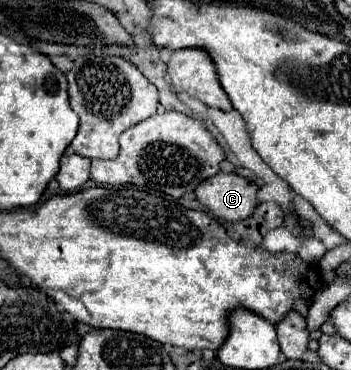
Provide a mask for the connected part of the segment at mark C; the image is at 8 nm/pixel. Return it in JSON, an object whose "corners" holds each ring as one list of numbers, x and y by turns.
{"corners":[[218,173,202,181,196,189,198,201,222,221,244,221,256,205,258,185,236,173]]}

